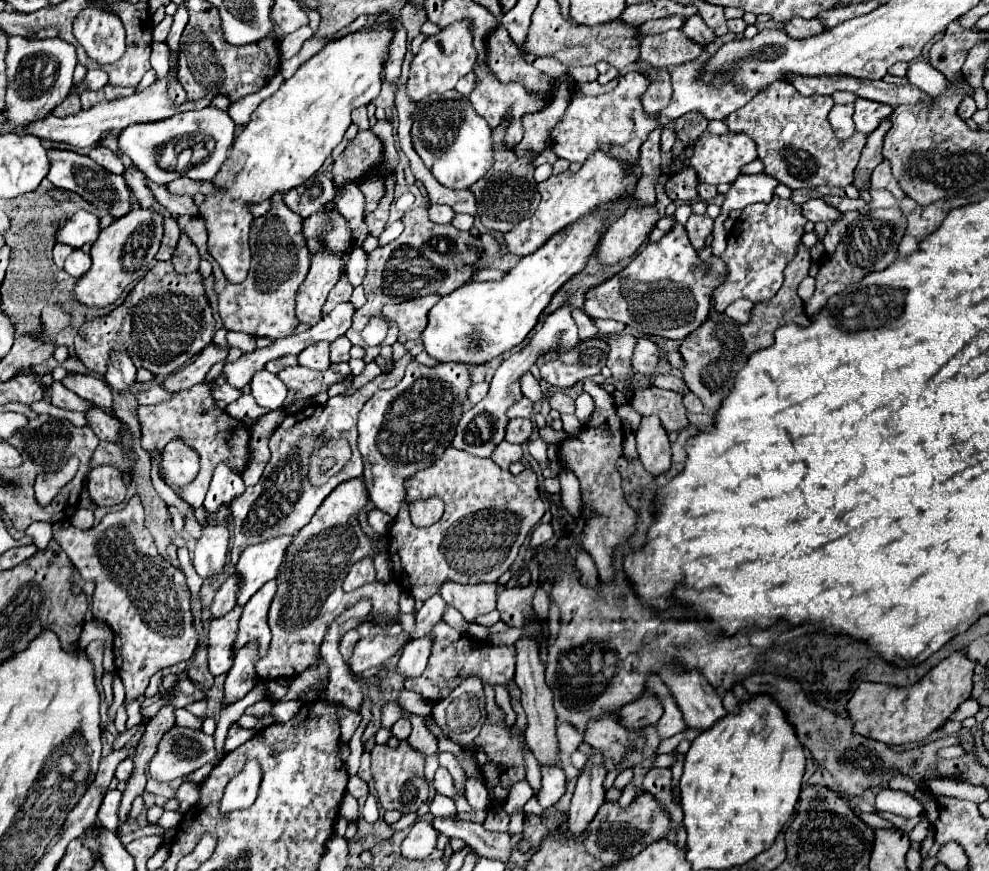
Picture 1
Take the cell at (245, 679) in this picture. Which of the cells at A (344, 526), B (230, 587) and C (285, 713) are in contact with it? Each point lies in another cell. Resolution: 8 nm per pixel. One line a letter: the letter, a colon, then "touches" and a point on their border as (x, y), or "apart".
A: touches (254, 670)
B: apart
C: apart

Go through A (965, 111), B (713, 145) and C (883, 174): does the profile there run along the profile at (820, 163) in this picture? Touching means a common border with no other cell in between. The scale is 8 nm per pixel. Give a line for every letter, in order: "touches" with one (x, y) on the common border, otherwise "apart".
A: apart
B: touches (750, 138)
C: apart

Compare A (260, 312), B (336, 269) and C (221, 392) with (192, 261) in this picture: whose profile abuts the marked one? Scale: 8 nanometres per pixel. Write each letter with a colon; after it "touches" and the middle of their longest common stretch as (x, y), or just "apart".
A: touches (193, 243)
B: apart
C: apart

